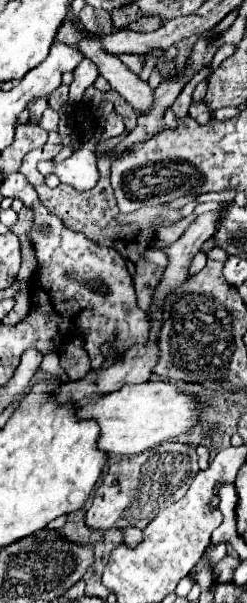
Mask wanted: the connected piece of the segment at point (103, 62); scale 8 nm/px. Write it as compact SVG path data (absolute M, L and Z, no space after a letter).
M84 39L78 49L96 63L100 75L110 83L114 91L118 91L134 109L148 111L152 107L152 89L146 81L142 81L136 73L132 73L116 55L102 51L98 41Z

